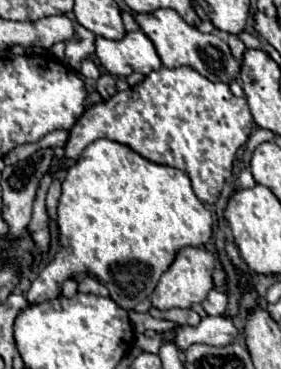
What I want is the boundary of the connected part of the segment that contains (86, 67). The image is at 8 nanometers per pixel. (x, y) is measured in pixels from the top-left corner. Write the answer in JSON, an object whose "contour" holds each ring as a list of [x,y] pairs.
{"contour":[[[85,58],[85,60],[81,62],[79,72],[81,72],[85,78],[93,78],[93,80],[99,78],[99,70],[97,70],[97,66],[95,66],[95,62],[93,62],[91,58]]]}

